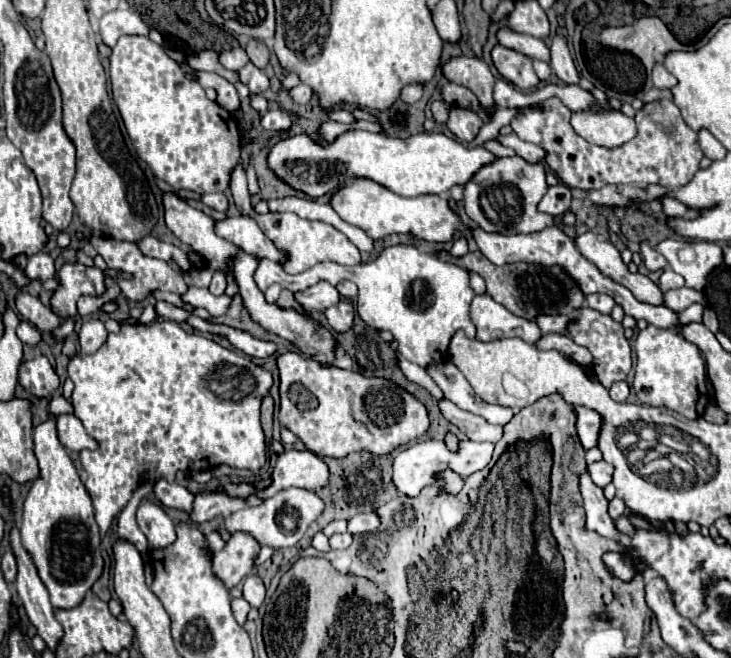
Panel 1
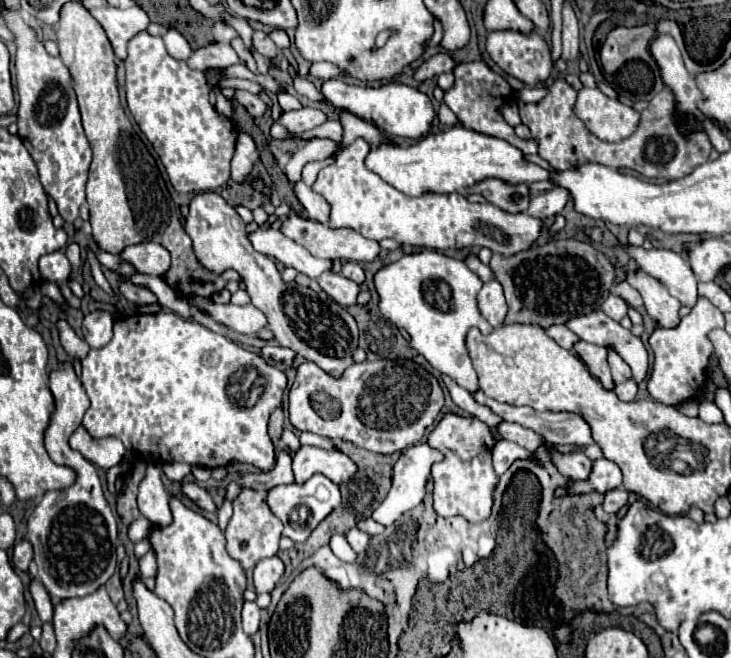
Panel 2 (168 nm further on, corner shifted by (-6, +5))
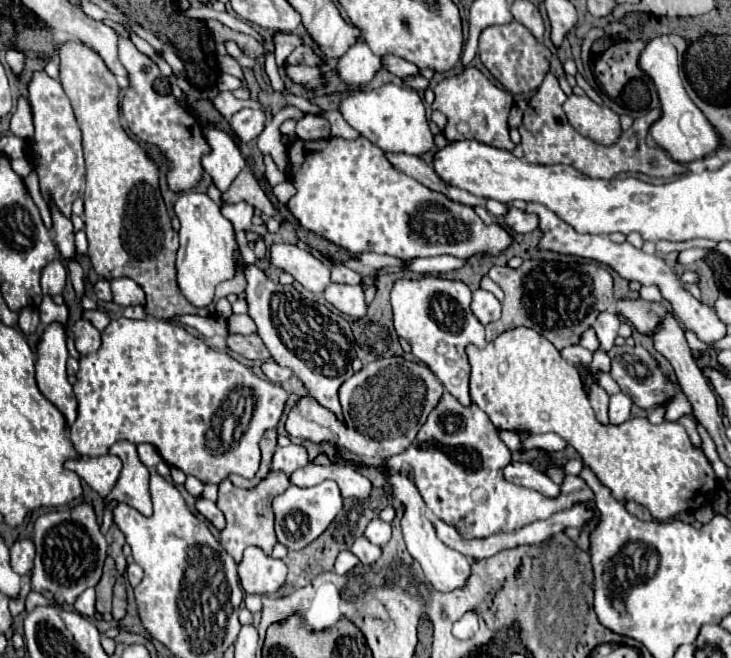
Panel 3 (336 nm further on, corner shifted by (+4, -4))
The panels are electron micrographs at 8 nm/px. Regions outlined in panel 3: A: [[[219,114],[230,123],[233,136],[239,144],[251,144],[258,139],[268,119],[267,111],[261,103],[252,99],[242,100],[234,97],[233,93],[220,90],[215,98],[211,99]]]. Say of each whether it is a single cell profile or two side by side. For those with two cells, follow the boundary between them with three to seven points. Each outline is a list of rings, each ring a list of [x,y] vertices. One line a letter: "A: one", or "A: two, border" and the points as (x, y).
A: two, border (266, 113), (258, 108), (241, 107), (230, 117), (229, 122)

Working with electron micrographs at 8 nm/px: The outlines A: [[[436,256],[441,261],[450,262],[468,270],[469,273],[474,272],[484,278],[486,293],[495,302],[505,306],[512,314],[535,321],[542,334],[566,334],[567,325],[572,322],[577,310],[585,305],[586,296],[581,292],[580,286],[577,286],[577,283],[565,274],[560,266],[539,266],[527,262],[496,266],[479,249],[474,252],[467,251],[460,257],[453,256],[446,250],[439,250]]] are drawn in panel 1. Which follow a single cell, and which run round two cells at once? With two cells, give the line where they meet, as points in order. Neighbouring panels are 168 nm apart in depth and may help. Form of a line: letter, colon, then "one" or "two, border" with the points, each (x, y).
A: two, border (572, 317), (563, 314), (541, 313), (534, 320)

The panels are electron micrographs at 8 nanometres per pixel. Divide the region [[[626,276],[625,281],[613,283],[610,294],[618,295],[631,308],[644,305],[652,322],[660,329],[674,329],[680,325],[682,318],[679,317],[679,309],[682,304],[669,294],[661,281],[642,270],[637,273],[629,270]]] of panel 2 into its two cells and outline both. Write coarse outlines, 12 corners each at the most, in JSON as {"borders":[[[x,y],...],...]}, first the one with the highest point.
{"borders":[[[642,270],[626,281],[641,294],[654,325],[680,325],[682,304],[661,281]],[[628,281],[614,282],[610,294],[616,294],[631,308],[644,305],[639,291]]]}

